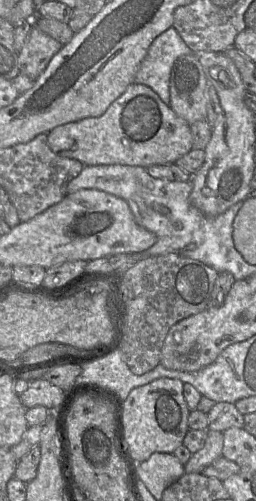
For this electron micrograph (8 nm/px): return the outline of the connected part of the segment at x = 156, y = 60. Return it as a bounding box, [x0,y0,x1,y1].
[135,26,194,105]

